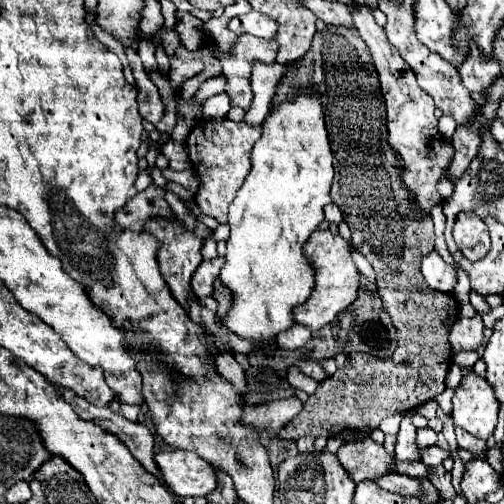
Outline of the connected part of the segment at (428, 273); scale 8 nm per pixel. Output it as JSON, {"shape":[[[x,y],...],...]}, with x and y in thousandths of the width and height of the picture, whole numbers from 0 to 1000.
{"shape":[[[855,500],[851,508],[839,512],[835,536],[839,536],[843,560],[859,575],[871,575],[871,579],[883,579],[883,583],[899,583],[903,563],[907,563],[907,540],[867,500]]]}

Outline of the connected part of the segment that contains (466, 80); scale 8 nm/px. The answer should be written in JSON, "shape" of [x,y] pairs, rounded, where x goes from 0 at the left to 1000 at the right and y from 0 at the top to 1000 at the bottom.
{"shape":[[[942,91],[935,99],[927,123],[911,135],[911,151],[915,151],[919,171],[931,183],[958,183],[978,163],[978,155],[986,151],[990,139],[994,139],[990,123],[982,115],[962,119],[958,107]]]}

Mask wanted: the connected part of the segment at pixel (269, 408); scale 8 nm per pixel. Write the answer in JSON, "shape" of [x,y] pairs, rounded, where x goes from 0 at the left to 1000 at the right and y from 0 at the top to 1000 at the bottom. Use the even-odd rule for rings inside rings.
{"shape":[[[589,790],[569,794],[546,794],[522,806],[486,806],[482,837],[502,845],[506,853],[534,849],[534,853],[558,853],[573,833],[581,833],[597,817],[601,802]]]}

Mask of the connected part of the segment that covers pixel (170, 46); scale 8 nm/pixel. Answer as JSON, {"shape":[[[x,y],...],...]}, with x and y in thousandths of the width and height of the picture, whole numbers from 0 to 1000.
{"shape":[[[319,56],[319,63],[312,67],[308,83],[323,83],[327,103],[335,107],[335,115],[347,115],[347,111],[343,111],[343,107],[347,107],[347,95],[359,87],[355,75],[351,75],[351,63],[347,63],[347,60],[343,60],[343,63],[331,63],[327,56]]]}

